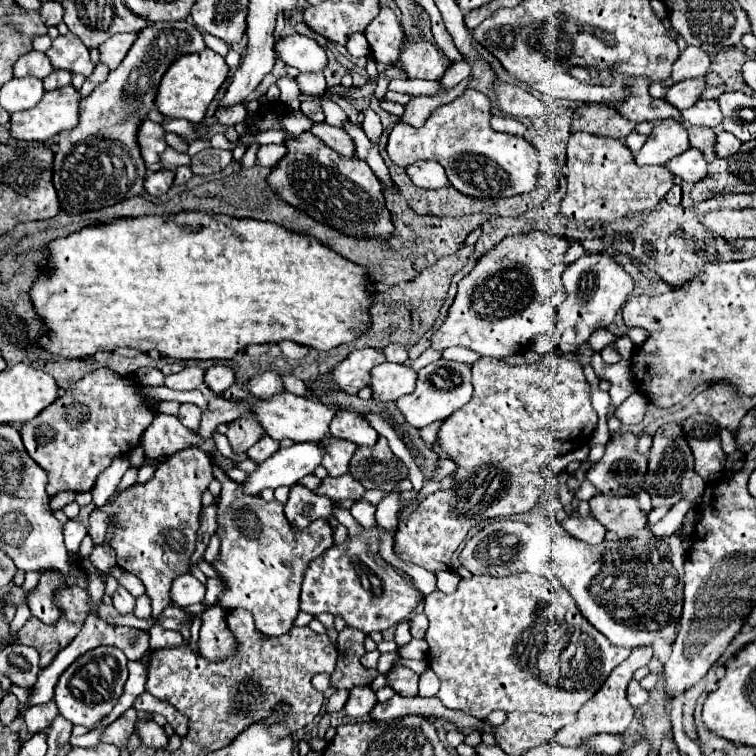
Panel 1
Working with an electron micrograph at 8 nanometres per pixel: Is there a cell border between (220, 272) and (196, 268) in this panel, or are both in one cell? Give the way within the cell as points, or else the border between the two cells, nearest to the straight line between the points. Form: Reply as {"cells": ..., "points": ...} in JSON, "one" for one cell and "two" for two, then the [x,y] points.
{"cells":"one","points":[[208,273]]}

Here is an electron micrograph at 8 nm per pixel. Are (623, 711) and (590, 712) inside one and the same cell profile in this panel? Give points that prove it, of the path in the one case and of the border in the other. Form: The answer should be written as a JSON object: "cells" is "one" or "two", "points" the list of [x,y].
{"cells":"one","points":[[607,707]]}

